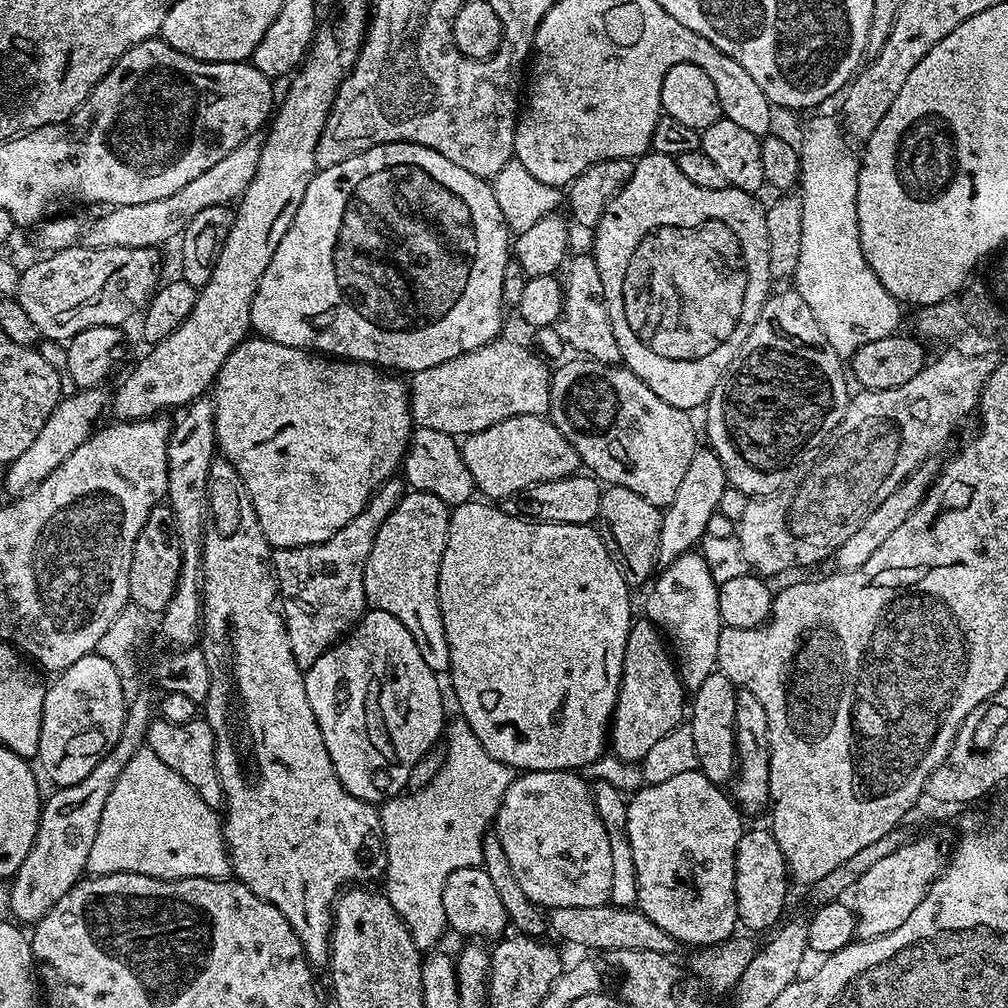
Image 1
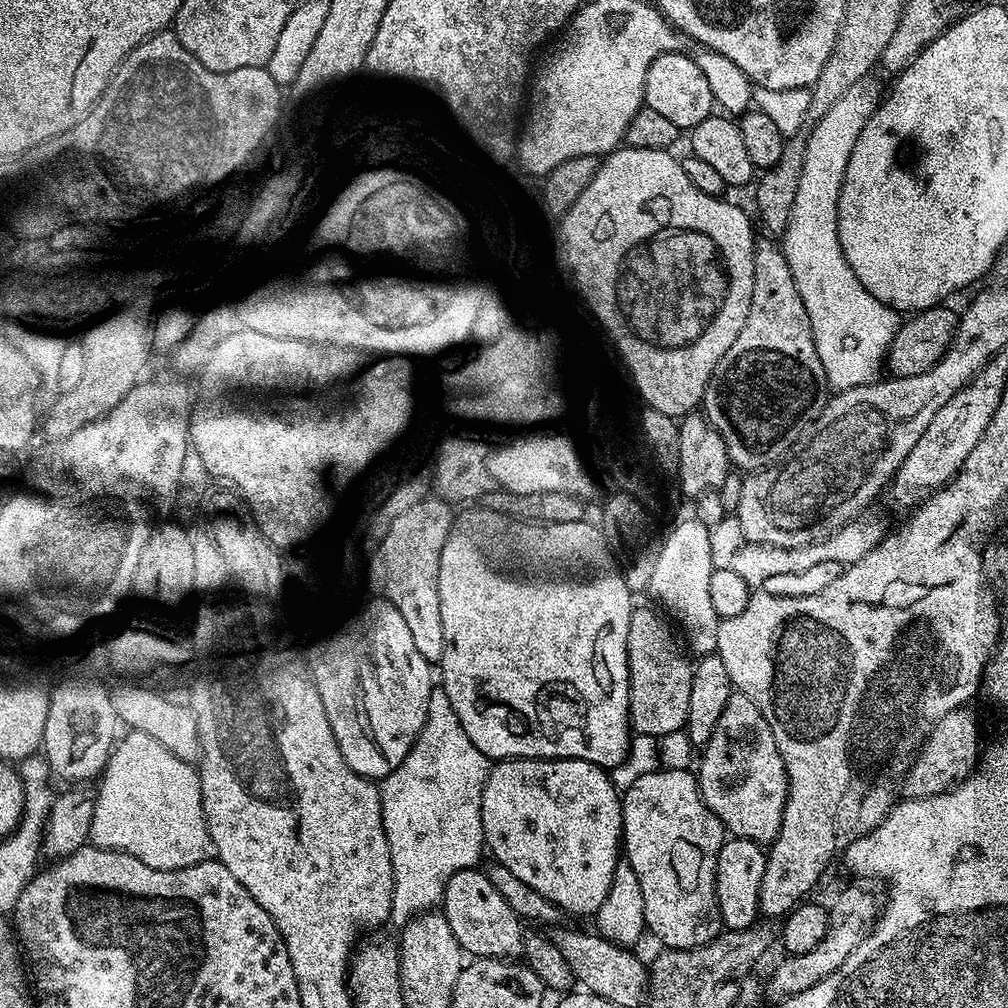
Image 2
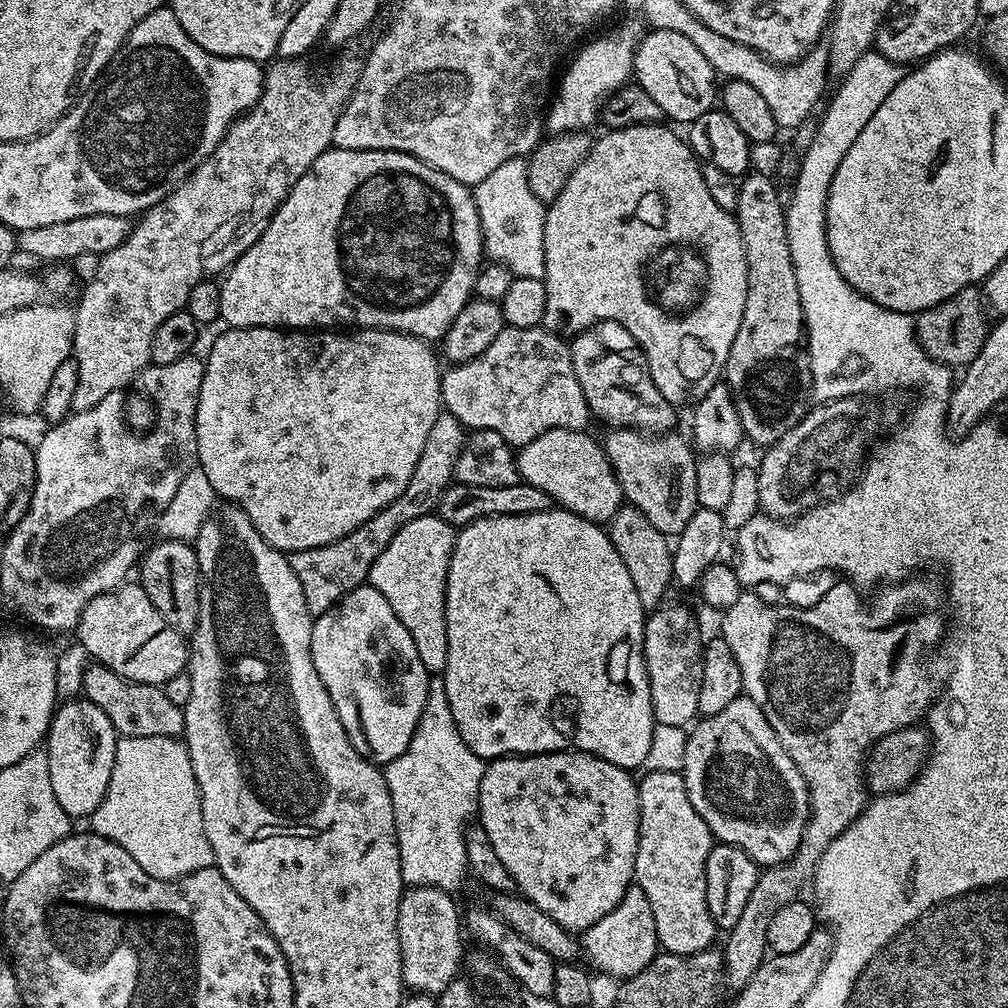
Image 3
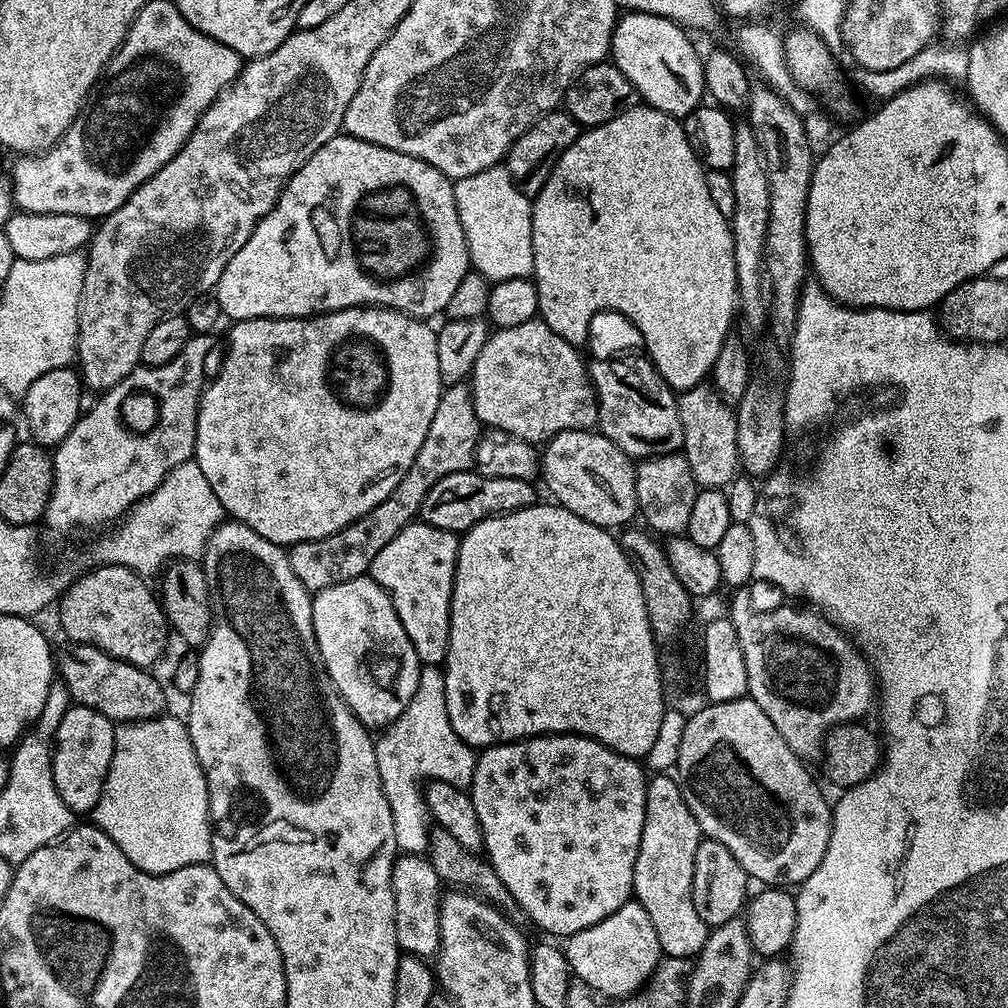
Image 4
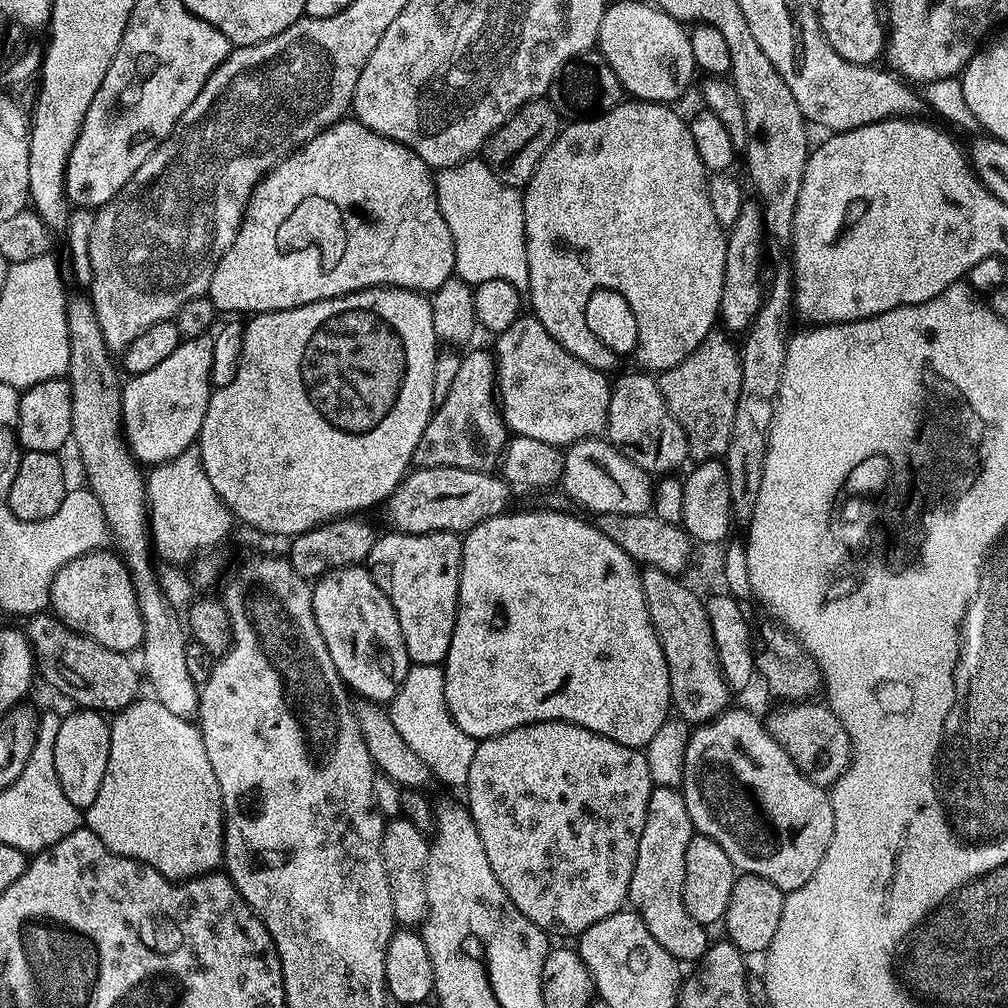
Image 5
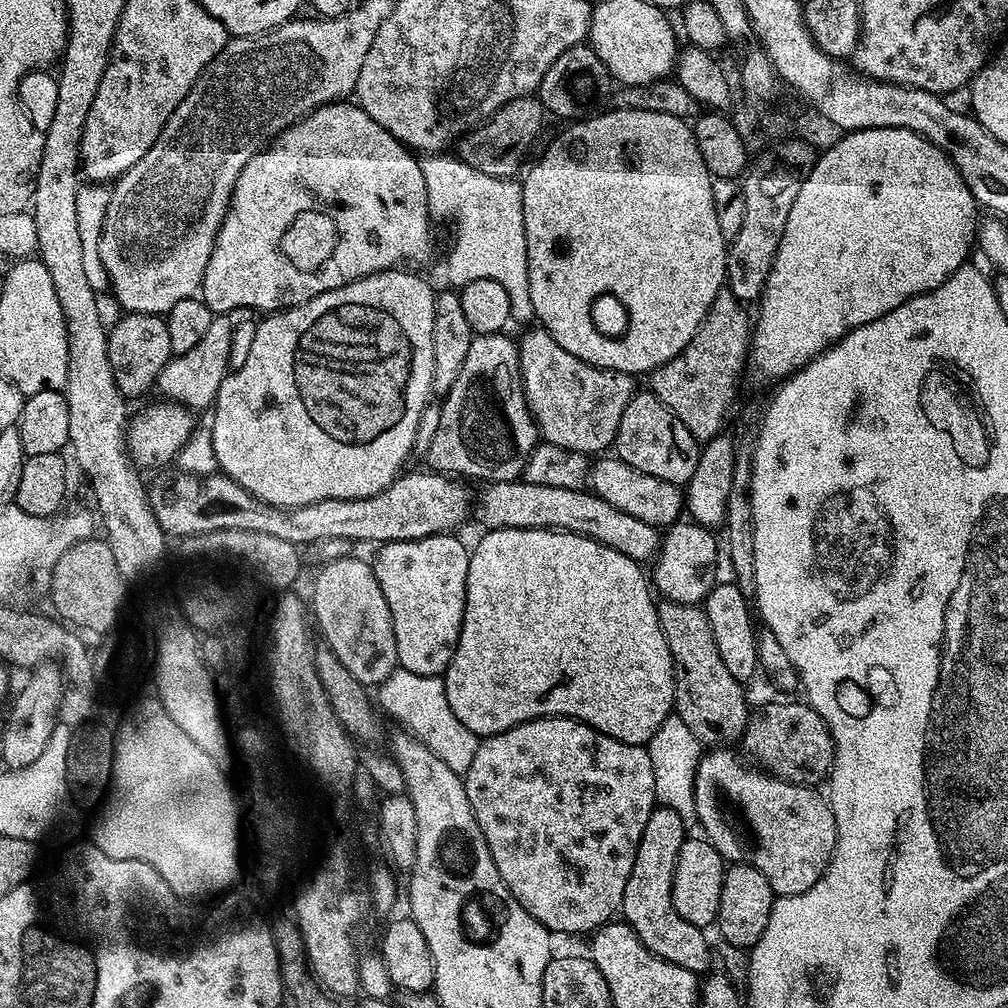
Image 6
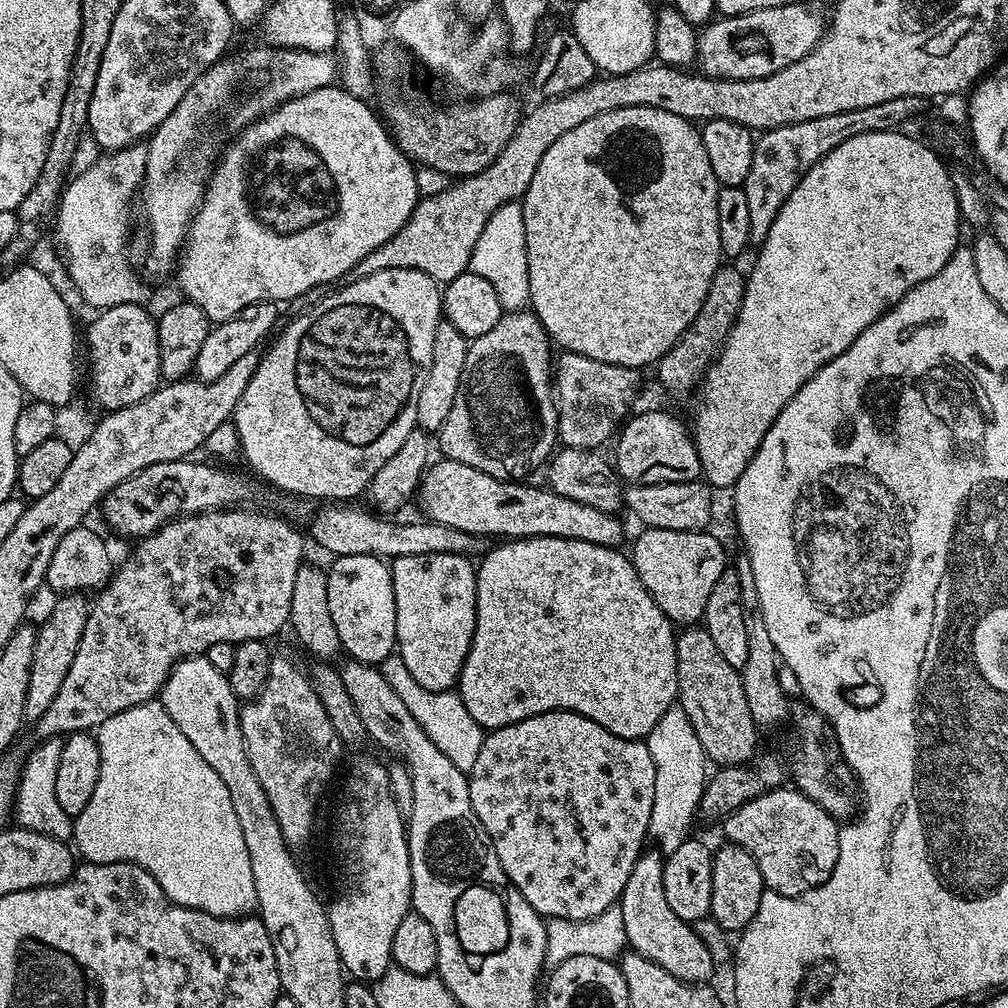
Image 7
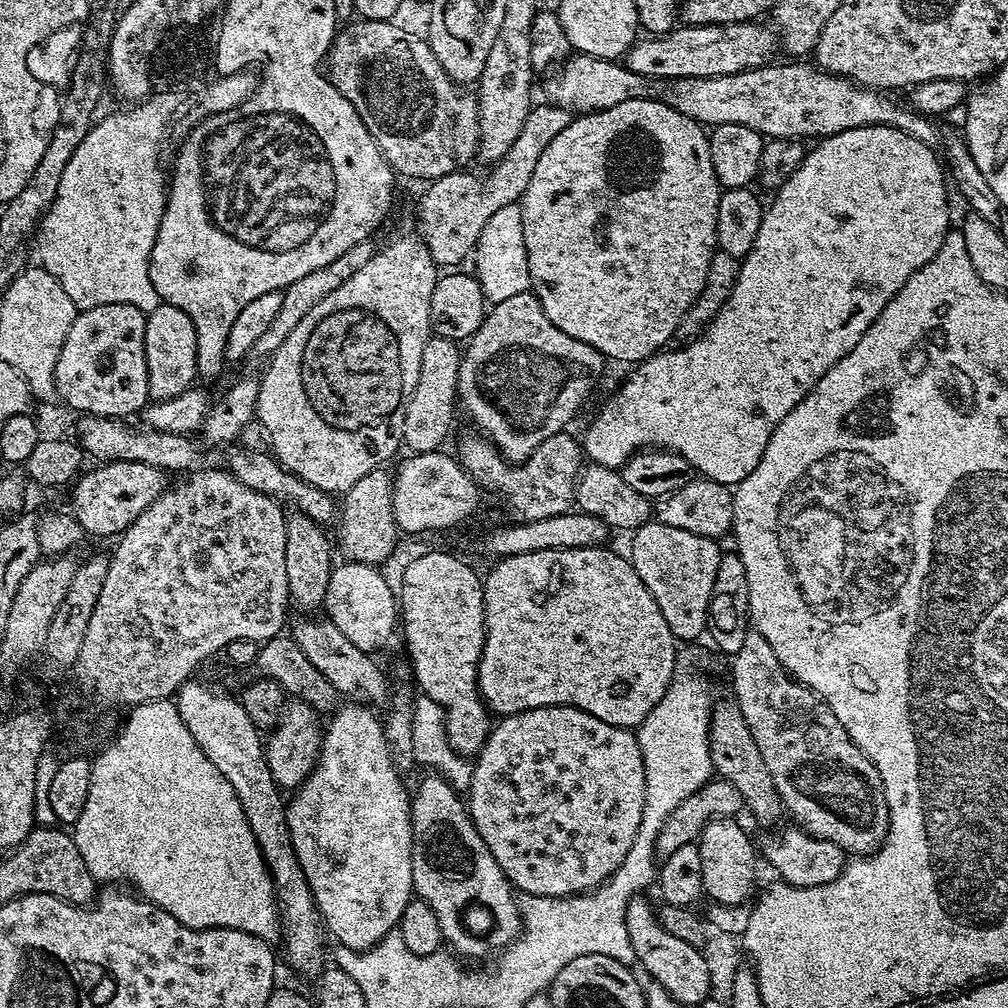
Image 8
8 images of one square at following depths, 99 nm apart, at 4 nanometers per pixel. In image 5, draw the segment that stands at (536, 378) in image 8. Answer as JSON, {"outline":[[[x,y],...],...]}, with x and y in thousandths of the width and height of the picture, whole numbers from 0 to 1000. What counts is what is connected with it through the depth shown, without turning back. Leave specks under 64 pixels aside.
{"outline":[[[472,345],[465,353],[461,352],[457,356],[454,371],[450,375],[442,399],[430,408],[423,427],[413,443],[411,456],[416,463],[457,464],[471,468],[488,468],[495,461],[500,446],[504,442],[506,428],[494,404],[494,393],[490,388],[493,381],[492,358],[487,348],[479,349],[478,346]]]}

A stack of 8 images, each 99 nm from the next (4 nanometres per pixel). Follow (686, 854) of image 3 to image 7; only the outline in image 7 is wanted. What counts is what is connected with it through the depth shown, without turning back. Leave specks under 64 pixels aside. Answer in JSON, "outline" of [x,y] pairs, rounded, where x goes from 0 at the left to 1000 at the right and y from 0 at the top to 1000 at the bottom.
{"outline":[[[640,843],[629,855],[625,871],[617,883],[613,899],[617,903],[617,919],[621,923],[622,939],[637,950],[657,958],[661,966],[669,966],[682,976],[696,976],[705,973],[708,957],[700,936],[689,926],[684,914],[673,911],[661,896],[661,883],[657,883],[659,849],[654,844]]]}

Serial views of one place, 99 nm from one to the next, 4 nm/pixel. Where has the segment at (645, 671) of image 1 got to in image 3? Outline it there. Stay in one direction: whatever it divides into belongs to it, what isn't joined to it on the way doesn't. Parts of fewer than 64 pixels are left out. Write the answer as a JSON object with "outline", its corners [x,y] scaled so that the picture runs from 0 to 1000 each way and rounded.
{"outline":[[[675,599],[658,600],[639,616],[638,651],[646,683],[646,700],[652,717],[684,719],[693,707],[698,632],[688,607]]]}

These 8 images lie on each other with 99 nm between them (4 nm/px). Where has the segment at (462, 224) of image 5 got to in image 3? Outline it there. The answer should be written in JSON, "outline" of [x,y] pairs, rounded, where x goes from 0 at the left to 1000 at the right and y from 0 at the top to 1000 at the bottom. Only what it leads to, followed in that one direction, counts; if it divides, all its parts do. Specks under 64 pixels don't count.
{"outline":[[[513,157],[498,161],[494,169],[482,173],[478,181],[468,187],[468,195],[474,208],[480,248],[485,259],[508,269],[509,275],[540,277],[540,211],[542,204],[526,188],[524,164]]]}

